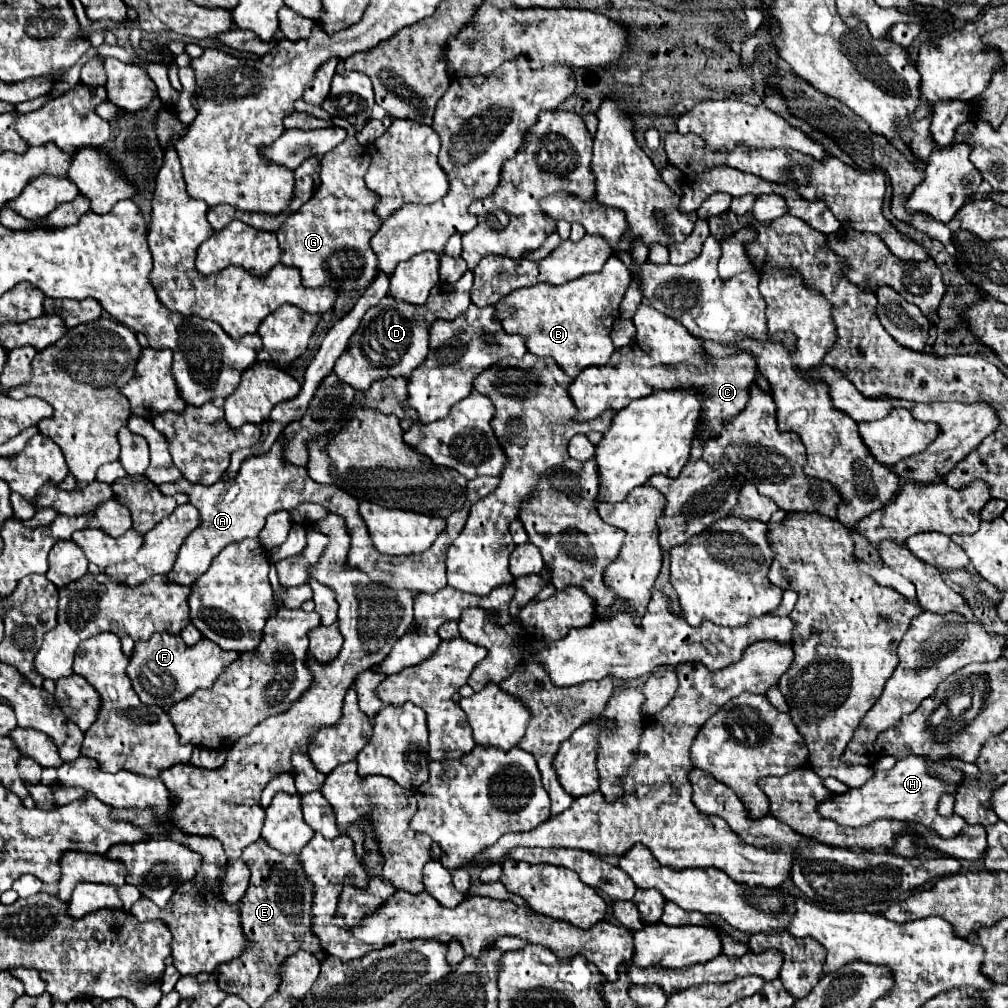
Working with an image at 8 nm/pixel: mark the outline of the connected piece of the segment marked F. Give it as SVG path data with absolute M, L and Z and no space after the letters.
M157 633L153 635L153 639L135 641L127 675L133 683L135 693L145 705L159 705L163 709L169 709L173 703L187 699L197 689L213 687L217 675L221 675L221 671L229 667L229 663L233 663L235 659L235 651L223 651L211 639L201 637L199 643L189 647L179 635Z

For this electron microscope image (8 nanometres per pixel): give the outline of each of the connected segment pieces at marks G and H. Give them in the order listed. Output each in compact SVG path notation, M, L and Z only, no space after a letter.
M349 135L343 143L339 143L333 151L323 155L321 161L321 185L313 199L305 203L297 213L289 215L281 229L277 231L277 241L283 251L281 263L299 267L301 279L305 287L333 287L337 291L351 291L363 289L377 277L377 257L369 247L369 239L377 233L381 225L381 217L375 215L377 193L365 187L363 175L371 163L371 153L363 147L355 135Z
M911 755L899 759L895 767L889 771L877 771L873 779L869 779L869 783L865 783L863 787L851 789L843 795L835 795L833 799L821 803L819 813L841 825L851 825L851 827L867 825L877 819L903 819L921 823L927 829L933 829L943 839L953 839L963 829L965 819L961 819L955 813L949 817L941 817L937 813L937 801L941 799L941 795L955 791L957 791L955 783L945 783L943 779L937 779L937 775L929 771L929 761L925 757Z

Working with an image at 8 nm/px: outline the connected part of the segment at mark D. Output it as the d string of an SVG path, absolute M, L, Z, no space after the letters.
M467 271L455 283L437 283L429 293L429 299L421 307L411 307L411 303L401 303L401 299L391 299L387 295L371 307L359 329L349 339L349 347L335 363L335 373L343 383L349 383L357 391L369 389L369 385L387 375L403 375L409 377L415 367L425 361L429 351L429 327L435 319L455 319L459 317L471 303L469 291L473 285L473 273Z

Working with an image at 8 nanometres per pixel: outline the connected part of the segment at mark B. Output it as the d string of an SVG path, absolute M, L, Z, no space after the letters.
M611 255L599 273L583 275L581 279L569 281L569 283L559 285L559 287L541 283L535 287L525 287L525 289L513 291L511 295L507 295L505 299L501 299L495 305L497 307L497 319L501 321L505 331L517 333L525 339L529 353L539 355L539 357L553 357L557 361L557 365L569 377L577 377L579 371L585 367L605 365L609 361L611 353L615 351L609 333L611 333L613 321L619 317L619 303L621 303L629 285L631 285L631 271L617 257Z

